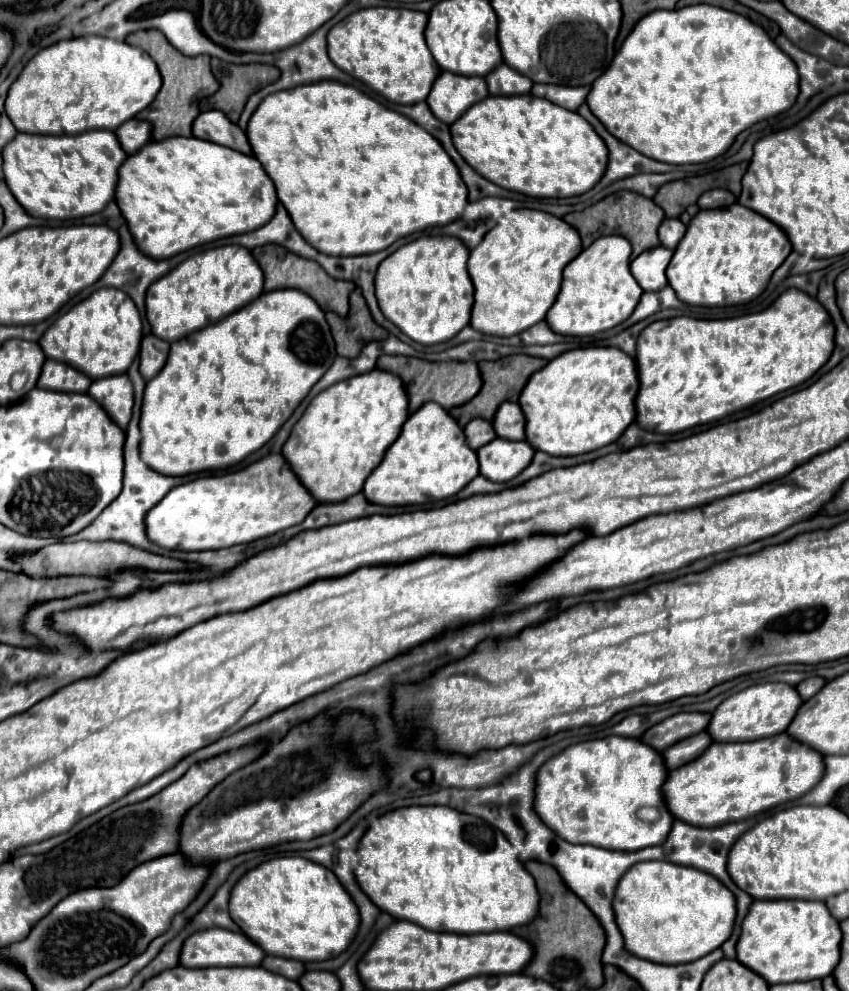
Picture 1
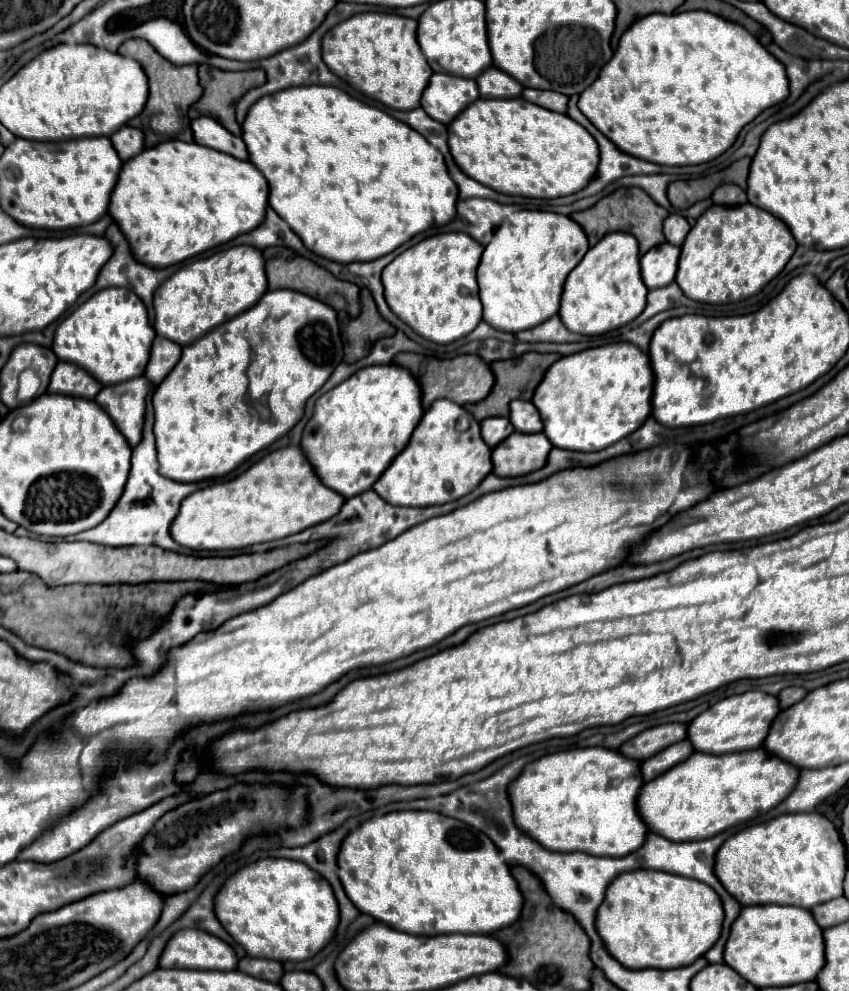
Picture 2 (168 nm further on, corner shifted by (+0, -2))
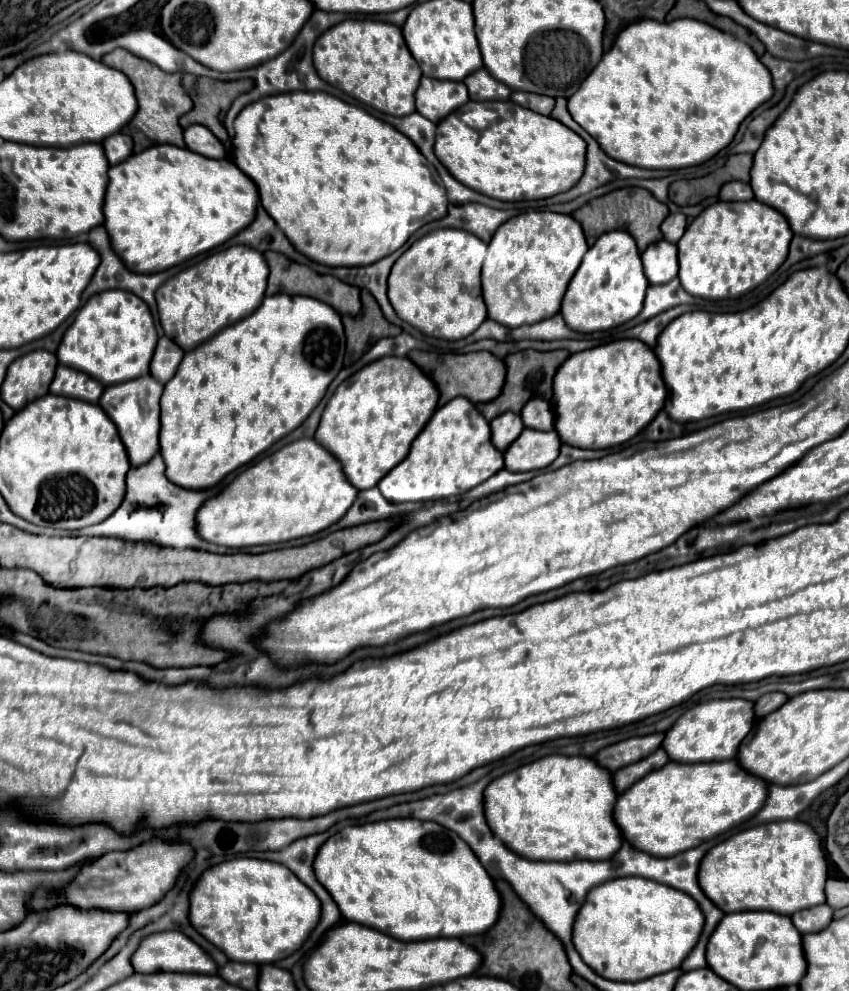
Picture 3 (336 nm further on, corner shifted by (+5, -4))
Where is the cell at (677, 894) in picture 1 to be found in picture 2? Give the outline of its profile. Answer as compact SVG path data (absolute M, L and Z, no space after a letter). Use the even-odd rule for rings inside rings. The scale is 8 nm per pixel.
M635 869L629 873L621 873L609 887L605 901L597 911L597 931L603 937L603 943L621 965L629 969L675 969L685 967L705 955L713 943L721 935L725 911L721 899L711 887L697 879L689 879L683 875L673 875L655 869Z

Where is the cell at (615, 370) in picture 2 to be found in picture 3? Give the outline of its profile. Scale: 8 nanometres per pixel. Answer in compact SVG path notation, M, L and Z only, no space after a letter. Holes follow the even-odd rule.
M620 339L594 349L570 355L554 377L554 411L556 431L560 439L572 447L582 449L610 449L636 437L664 407L666 383L656 353L638 339Z

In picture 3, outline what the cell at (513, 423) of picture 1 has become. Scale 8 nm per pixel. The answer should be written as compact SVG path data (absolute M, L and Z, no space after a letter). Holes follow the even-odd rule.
M530 399L522 409L522 421L530 429L552 431L554 429L552 403L544 401L544 399ZM540 417L542 417L542 427L540 427Z

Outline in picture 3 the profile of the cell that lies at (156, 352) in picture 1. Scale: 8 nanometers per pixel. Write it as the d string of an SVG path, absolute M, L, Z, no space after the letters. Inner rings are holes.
M160 337L158 345L156 345L156 351L154 351L154 357L152 357L152 365L150 365L150 373L160 381L160 383L168 383L180 361L184 357L184 349L178 347L172 339L168 337Z

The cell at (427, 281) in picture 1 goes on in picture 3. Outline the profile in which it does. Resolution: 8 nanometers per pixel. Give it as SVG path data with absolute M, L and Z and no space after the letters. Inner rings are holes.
M438 229L416 241L388 277L388 297L398 317L438 339L456 341L472 335L488 317L480 285L484 255L486 243L464 229Z

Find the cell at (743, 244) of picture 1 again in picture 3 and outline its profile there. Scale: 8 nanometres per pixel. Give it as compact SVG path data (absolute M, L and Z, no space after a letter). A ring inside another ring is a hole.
M756 199L740 201L740 203L718 201L710 207L706 207L688 225L684 237L678 241L678 259L680 259L680 275L678 277L684 285L684 289L696 297L712 299L712 301L736 299L736 297L752 291L754 287L758 287L784 263L792 235L794 233L788 225L786 217L780 211L760 203Z

